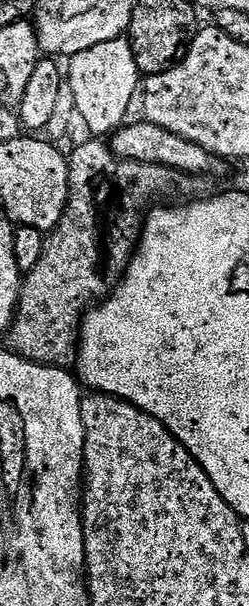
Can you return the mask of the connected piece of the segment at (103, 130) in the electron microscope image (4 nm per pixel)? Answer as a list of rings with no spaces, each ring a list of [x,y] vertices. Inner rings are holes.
[[[120,37],[116,40],[108,40],[103,44],[96,44],[93,48],[85,49],[84,52],[71,55],[70,66],[66,68],[66,80],[72,88],[74,108],[80,122],[93,133],[96,138],[104,138],[114,133],[127,121],[127,114],[130,104],[137,97],[142,84],[141,72],[136,66],[134,52],[127,37]]]

